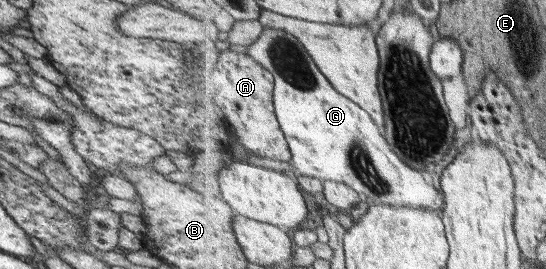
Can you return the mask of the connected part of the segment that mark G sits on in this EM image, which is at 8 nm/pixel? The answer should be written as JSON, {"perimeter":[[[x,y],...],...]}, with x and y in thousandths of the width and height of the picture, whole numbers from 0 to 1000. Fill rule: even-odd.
{"perimeter":[[[482,100],[469,152],[451,178],[504,283],[502,394],[535,565],[529,610],[537,647],[636,684],[696,758],[811,781],[813,721],[795,699],[778,639],[753,621],[714,543],[700,476],[670,409],[612,327],[542,134]]]}

